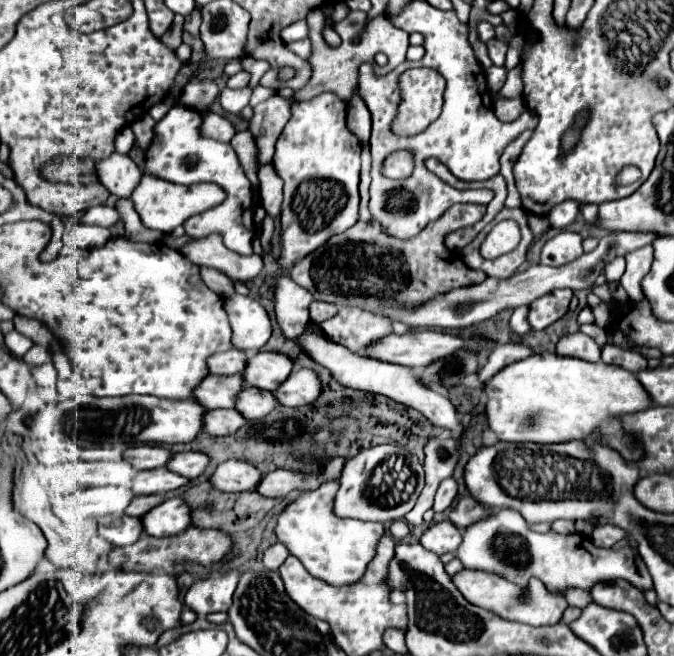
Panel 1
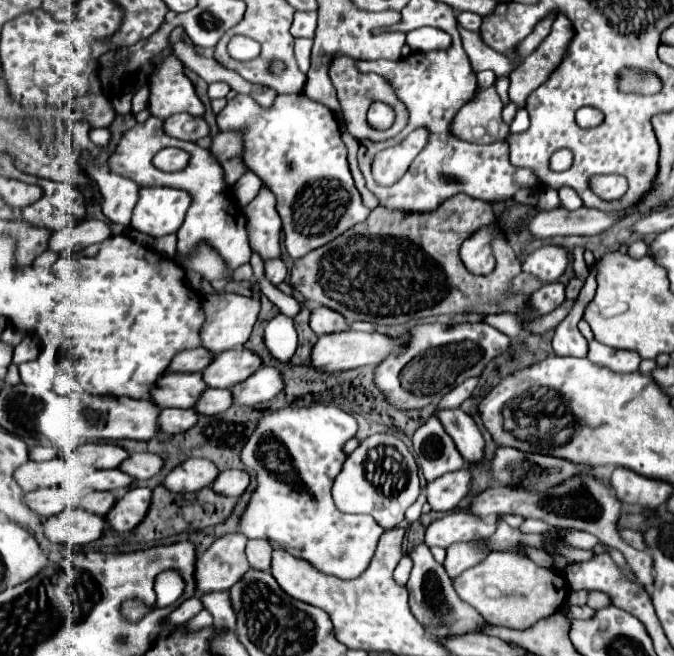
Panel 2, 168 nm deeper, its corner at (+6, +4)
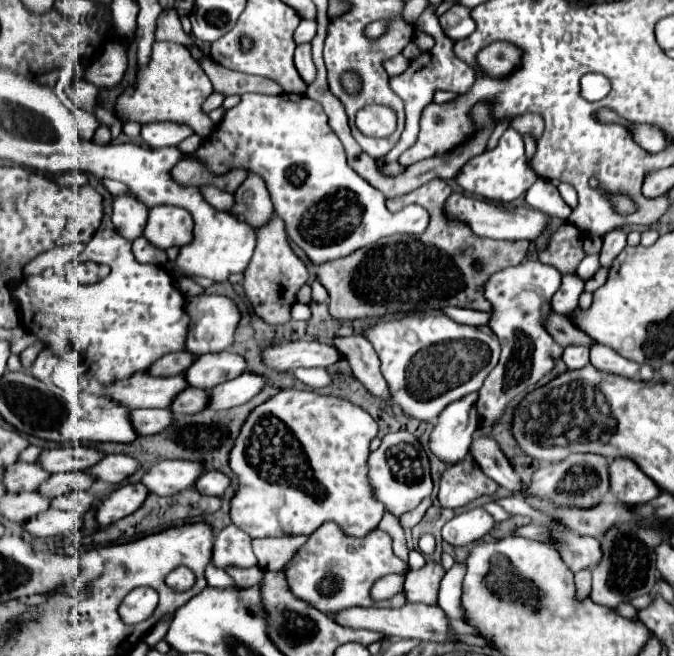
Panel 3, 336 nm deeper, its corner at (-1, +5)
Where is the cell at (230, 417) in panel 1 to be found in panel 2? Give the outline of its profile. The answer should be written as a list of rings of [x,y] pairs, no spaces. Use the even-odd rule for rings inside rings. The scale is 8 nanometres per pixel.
[[[164,408],[158,414],[158,428],[164,434],[178,434],[190,430],[198,422],[198,414],[194,410],[180,410],[180,408]]]

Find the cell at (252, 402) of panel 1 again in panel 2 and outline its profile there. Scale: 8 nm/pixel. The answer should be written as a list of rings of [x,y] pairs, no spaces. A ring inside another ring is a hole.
[[[206,390],[200,398],[198,404],[194,404],[192,408],[200,414],[200,416],[210,416],[210,414],[218,414],[222,410],[226,410],[228,406],[232,406],[230,400],[230,390]]]

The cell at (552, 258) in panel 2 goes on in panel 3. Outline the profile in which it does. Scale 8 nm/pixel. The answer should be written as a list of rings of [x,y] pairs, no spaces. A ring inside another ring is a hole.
[[[523,261],[521,265],[507,267],[495,273],[485,285],[485,297],[493,303],[493,317],[489,327],[501,341],[499,365],[489,373],[483,387],[479,389],[479,427],[489,429],[491,421],[497,421],[505,407],[517,405],[545,373],[551,371],[563,347],[559,347],[545,331],[543,321],[551,311],[551,297],[559,289],[561,273],[553,265],[541,261]]]

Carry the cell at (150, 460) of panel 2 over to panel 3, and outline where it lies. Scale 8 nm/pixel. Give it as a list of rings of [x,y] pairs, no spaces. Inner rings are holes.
[[[107,455],[103,461],[99,461],[95,467],[87,469],[97,481],[107,483],[123,483],[127,477],[137,473],[141,463],[129,455]]]

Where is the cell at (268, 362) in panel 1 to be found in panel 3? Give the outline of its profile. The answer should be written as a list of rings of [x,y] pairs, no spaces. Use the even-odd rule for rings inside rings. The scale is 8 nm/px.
[[[221,351],[221,353],[207,353],[199,355],[197,361],[185,371],[185,379],[191,387],[199,389],[213,389],[239,373],[247,369],[245,357],[231,353],[231,351]]]

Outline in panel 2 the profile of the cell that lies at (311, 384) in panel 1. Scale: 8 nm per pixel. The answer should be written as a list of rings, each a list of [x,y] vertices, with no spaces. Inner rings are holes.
[[[258,368],[250,378],[232,386],[232,400],[236,406],[256,406],[284,390],[282,374],[276,368]]]

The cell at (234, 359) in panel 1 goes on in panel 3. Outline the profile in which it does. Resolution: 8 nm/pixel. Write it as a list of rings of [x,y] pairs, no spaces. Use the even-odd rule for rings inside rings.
[[[177,351],[177,353],[169,353],[161,359],[157,359],[147,373],[155,375],[155,377],[171,377],[171,375],[183,375],[185,369],[189,369],[189,365],[193,365],[195,355],[189,351]]]

